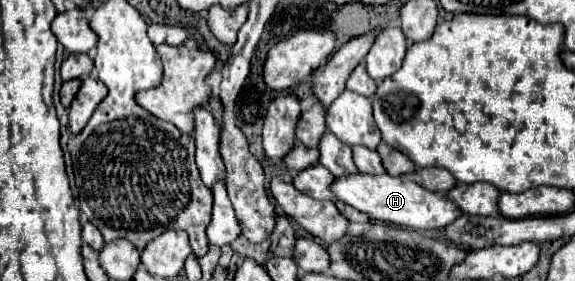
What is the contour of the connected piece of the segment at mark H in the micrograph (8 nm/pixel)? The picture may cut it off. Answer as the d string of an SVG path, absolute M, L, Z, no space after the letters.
M354 173L342 175L332 181L332 193L336 199L352 205L354 209L366 213L372 221L384 221L392 225L404 225L410 229L438 229L450 225L454 219L460 217L460 211L438 193L432 193L414 181L402 181L400 177L390 175L368 175L368 173Z

